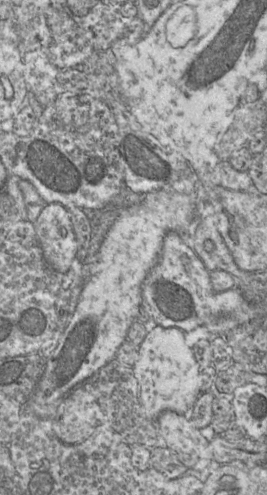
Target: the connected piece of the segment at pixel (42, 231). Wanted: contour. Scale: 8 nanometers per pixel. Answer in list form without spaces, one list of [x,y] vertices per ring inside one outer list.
[[[57,202],[43,204],[34,226],[45,261],[55,271],[66,273],[76,256],[76,236],[68,209]]]

